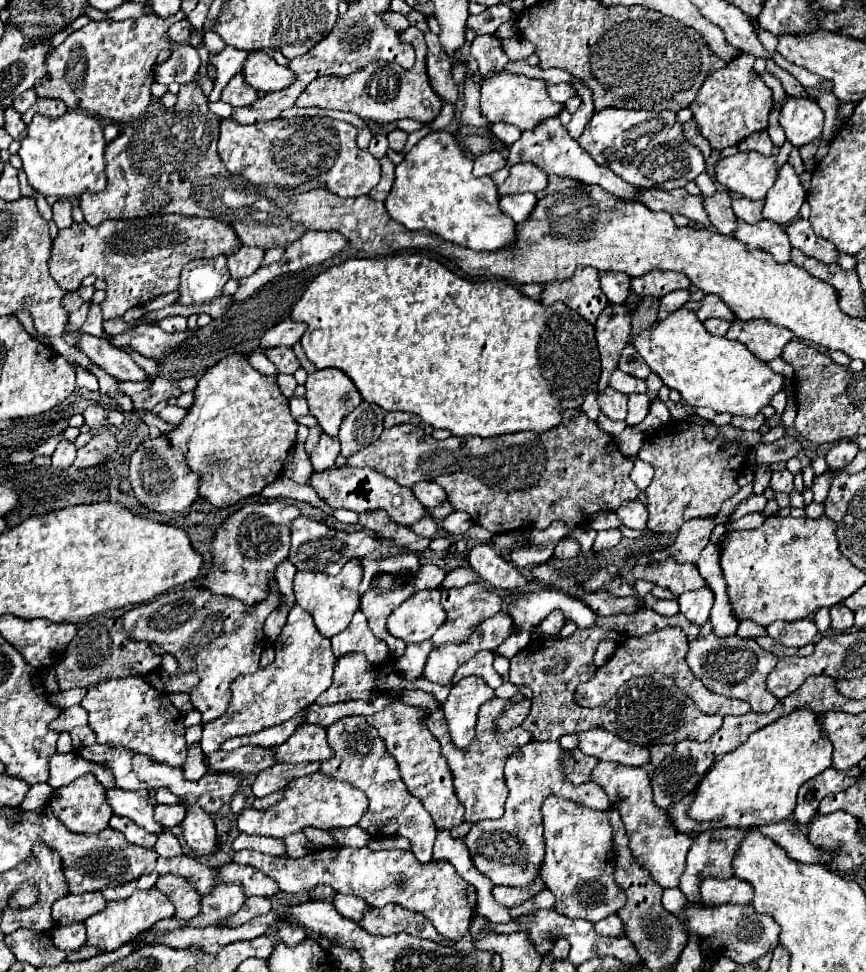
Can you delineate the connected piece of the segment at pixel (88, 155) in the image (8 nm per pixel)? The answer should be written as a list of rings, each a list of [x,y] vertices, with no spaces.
[[[67,112],[61,118],[45,118],[41,114],[33,116],[33,122],[27,126],[27,138],[21,140],[19,158],[23,162],[23,170],[31,188],[35,188],[41,196],[55,198],[79,198],[83,192],[99,192],[105,188],[105,160],[103,160],[105,140],[103,128],[97,118],[81,112]]]

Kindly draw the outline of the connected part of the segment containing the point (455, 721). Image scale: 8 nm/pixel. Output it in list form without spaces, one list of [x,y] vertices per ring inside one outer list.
[[[467,676],[451,688],[451,694],[441,708],[449,726],[451,742],[457,748],[463,750],[473,742],[479,708],[491,698],[495,698],[495,692],[481,676]]]

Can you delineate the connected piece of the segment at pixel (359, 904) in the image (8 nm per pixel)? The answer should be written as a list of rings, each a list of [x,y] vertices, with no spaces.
[[[337,894],[333,904],[343,918],[349,918],[349,920],[355,920],[355,922],[359,922],[363,918],[365,910],[367,910],[367,904],[365,904],[363,898],[349,898],[349,896],[343,896],[343,894]]]

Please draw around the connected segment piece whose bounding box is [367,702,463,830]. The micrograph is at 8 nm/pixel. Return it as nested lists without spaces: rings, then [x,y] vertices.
[[[391,702],[385,710],[369,716],[367,722],[379,730],[379,736],[383,738],[387,752],[399,764],[403,782],[407,784],[409,792],[421,800],[425,810],[431,814],[435,826],[451,830],[463,824],[463,806],[453,790],[453,776],[451,770],[447,768],[447,760],[439,750],[439,742],[425,726],[425,716],[427,712],[415,706],[407,706],[403,702]]]

